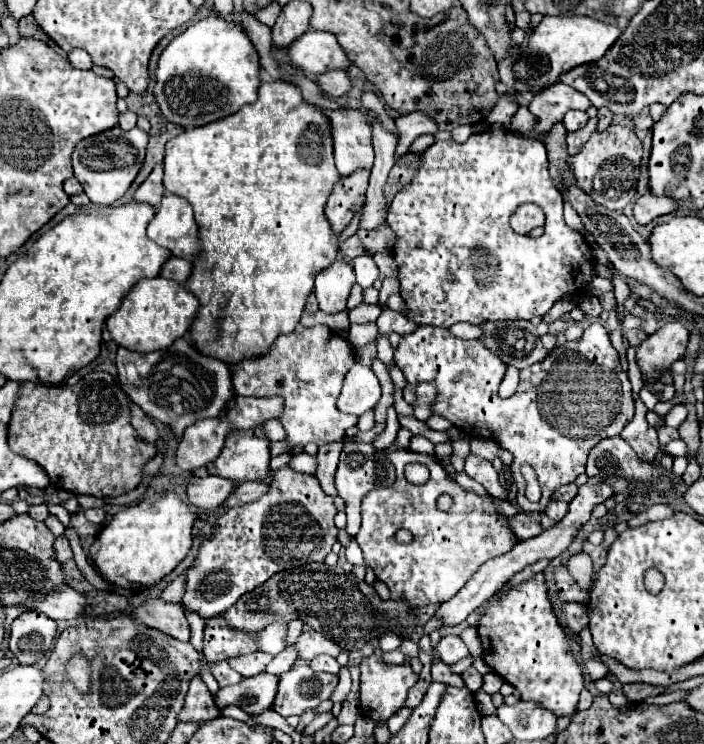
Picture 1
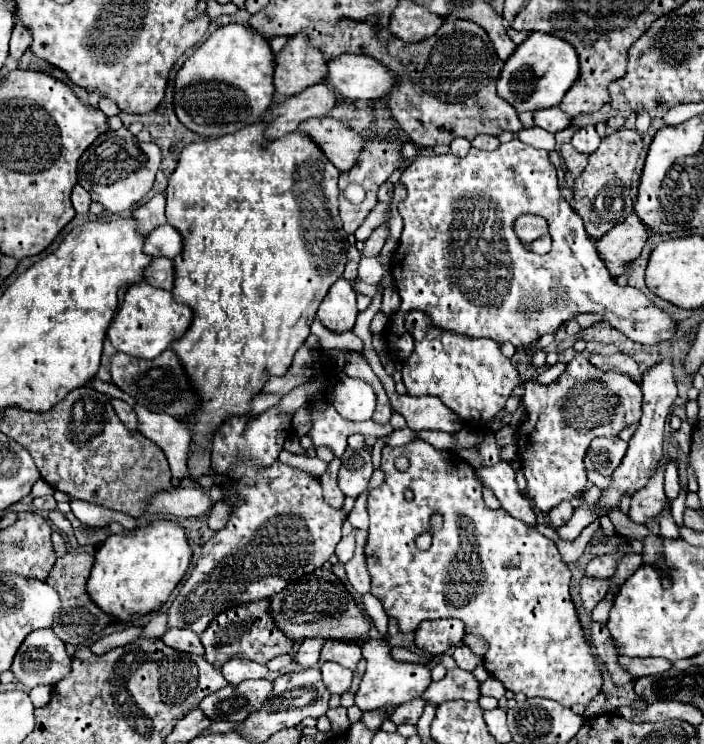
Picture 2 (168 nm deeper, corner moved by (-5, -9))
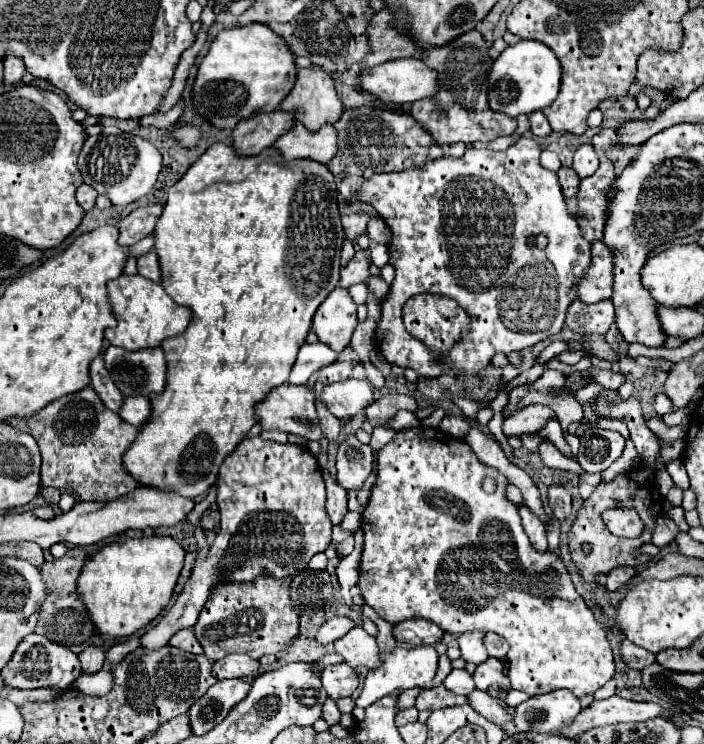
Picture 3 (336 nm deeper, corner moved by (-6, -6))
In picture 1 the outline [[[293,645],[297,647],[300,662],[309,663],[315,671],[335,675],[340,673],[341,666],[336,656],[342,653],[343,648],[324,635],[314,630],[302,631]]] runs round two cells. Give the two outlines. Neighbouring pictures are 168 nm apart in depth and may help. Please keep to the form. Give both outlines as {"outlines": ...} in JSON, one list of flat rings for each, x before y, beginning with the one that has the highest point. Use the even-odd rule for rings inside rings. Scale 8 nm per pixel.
{"outlines":[[[314,630,302,631,293,645,297,647,300,662,305,663,311,662,319,655,329,655,336,658,343,651,341,646,331,642,330,639,326,639,324,635]],[[319,655,312,659,311,662,309,662,309,665,317,672,337,675,340,673,341,666,336,660,337,659,333,656]]]}

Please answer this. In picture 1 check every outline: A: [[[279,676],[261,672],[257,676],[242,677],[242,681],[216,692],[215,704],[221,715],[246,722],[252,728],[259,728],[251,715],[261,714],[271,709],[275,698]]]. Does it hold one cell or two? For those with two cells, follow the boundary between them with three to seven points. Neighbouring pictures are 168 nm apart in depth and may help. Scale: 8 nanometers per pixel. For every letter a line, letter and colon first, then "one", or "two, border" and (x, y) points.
A: two, border (221, 710), (226, 705), (237, 705), (250, 715)

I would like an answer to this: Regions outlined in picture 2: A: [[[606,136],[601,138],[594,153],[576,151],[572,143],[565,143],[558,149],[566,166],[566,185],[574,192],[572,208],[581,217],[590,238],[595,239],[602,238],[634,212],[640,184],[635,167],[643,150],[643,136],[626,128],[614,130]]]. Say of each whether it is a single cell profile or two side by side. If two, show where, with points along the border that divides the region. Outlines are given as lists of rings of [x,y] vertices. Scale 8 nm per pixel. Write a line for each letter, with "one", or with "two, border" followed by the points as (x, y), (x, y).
A: two, border (588, 154), (586, 164), (573, 180), (572, 187)

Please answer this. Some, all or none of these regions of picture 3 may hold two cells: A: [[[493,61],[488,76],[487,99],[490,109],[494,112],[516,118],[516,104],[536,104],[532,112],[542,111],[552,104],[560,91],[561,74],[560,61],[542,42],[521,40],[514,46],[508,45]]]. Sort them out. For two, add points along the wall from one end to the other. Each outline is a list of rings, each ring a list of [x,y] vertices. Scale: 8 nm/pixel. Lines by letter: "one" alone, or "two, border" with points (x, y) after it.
A: one

